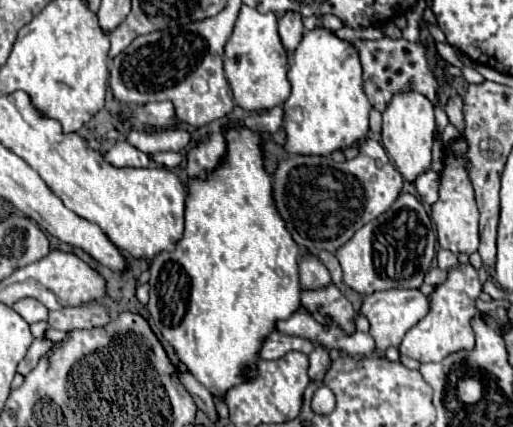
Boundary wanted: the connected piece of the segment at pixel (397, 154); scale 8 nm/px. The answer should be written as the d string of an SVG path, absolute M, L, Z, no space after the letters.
M409 90L393 94L391 102L383 110L383 130L381 142L387 150L387 156L395 162L399 172L405 180L415 182L415 178L431 168L431 148L433 148L433 130L435 130L435 116L433 104L423 94Z

